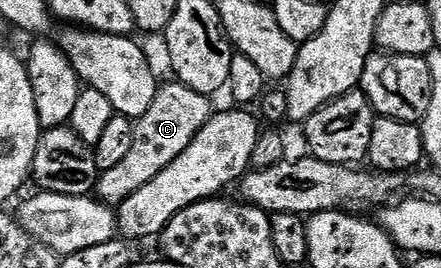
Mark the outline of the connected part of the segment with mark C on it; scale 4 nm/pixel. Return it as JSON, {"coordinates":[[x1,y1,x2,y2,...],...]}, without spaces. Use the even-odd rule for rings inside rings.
{"coordinates":[[177,81,169,82,163,82,159,86,156,93,156,101,152,101,152,109,148,109,148,113,144,113,144,117,136,120,134,125,136,142,132,145,128,157,124,157,124,161,120,161,120,165,116,165,113,169,108,169,99,174,96,195,101,202,107,205,120,204,129,195,136,193,136,189,140,189,140,185,148,185,148,181,152,181,152,177,156,177,156,173,168,169,168,165,172,165,176,161,176,157,180,157,180,153,184,153,192,145,196,135,209,122,212,114,212,108,210,108,210,103,212,103,211,96,196,93,196,89,188,89,183,83]]}

